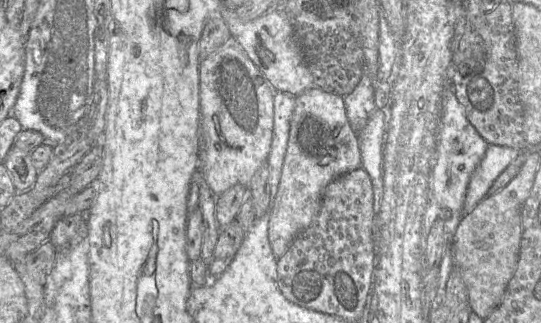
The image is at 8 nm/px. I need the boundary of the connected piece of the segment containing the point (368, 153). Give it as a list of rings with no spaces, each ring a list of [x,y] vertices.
[[[376,109],[365,127],[358,134],[361,153],[361,168],[369,175],[373,187],[373,211],[380,211],[383,193],[382,184],[382,145],[385,144],[384,114]]]

